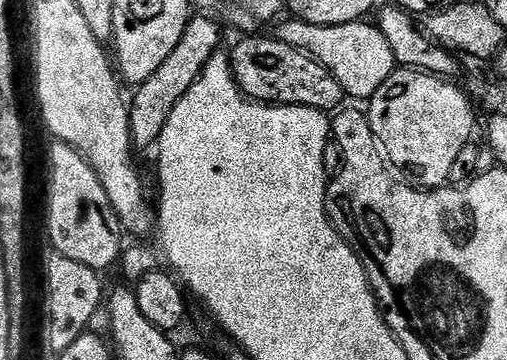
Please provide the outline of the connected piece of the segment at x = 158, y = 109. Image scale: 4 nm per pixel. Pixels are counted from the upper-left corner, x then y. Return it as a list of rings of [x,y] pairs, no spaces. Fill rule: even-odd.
[[[193,16],[188,22],[182,39],[178,39],[178,47],[170,51],[170,59],[166,59],[166,63],[162,63],[162,67],[158,67],[158,71],[154,71],[154,75],[146,79],[146,83],[135,86],[133,93],[136,94],[130,97],[128,118],[132,144],[137,150],[148,149],[151,145],[153,148],[159,142],[162,127],[166,127],[166,119],[170,119],[174,107],[182,103],[182,95],[186,95],[186,91],[194,87],[206,63],[210,63],[212,56],[221,48],[220,29],[221,26],[210,17]]]

